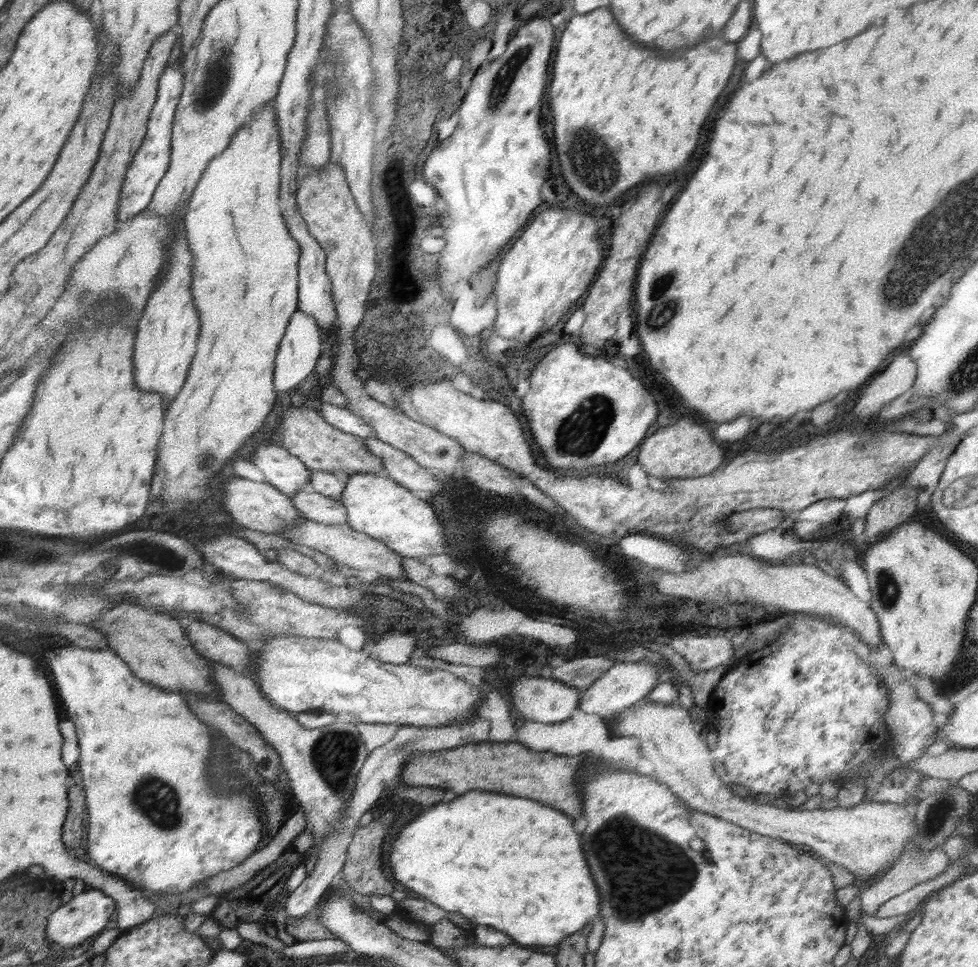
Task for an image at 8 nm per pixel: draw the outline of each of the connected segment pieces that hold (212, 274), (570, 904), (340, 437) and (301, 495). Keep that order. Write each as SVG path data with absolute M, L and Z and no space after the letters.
M272 99L260 113L254 113L250 121L234 133L228 147L208 163L185 212L186 238L192 254L190 294L200 318L198 352L191 360L186 382L164 412L164 434L156 446L156 468L162 468L158 496L164 502L164 512L174 518L186 514L180 510L195 511L212 498L212 482L234 461L240 448L260 431L276 402L272 380L275 356L290 318L297 310L301 253L280 211L280 146L280 127Z
M472 790L462 796L449 796L438 801L430 809L422 811L415 818L411 819L393 837L390 851L390 866L396 881L404 884L406 888L413 890L420 896L424 896L434 905L451 913L460 913L475 925L486 925L496 929L513 939L514 942L525 946L539 946L547 950L552 949L556 944L560 944L566 937L582 931L590 924L590 920L600 912L600 894L596 894L596 882L590 874L588 862L584 858L584 850L580 844L580 834L572 828L572 819L564 816L565 813L558 809L539 803L530 798L516 795L506 795L504 793L482 792Z
M304 406L294 408L294 410L286 412L281 420L280 432L282 434L280 436L283 448L298 457L311 471L322 470L340 476L366 472L366 474L389 478L384 473L384 463L378 456L370 453L364 439L327 424L314 409Z
M303 489L290 496L294 507L308 520L316 520L320 524L346 524L346 507L329 496L314 490Z

